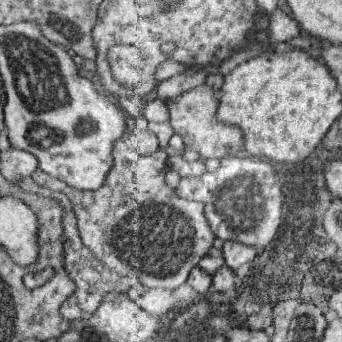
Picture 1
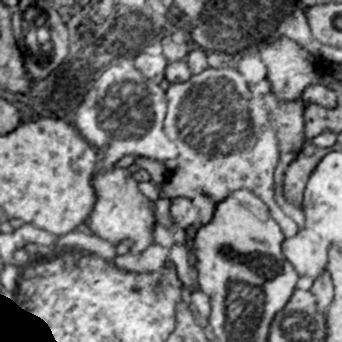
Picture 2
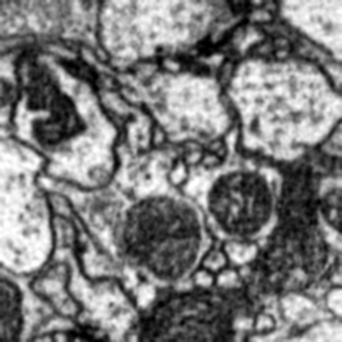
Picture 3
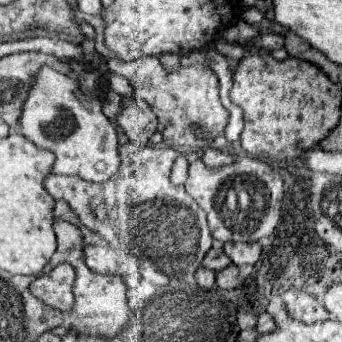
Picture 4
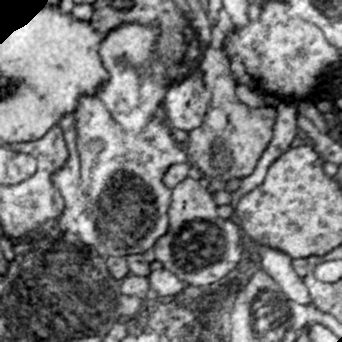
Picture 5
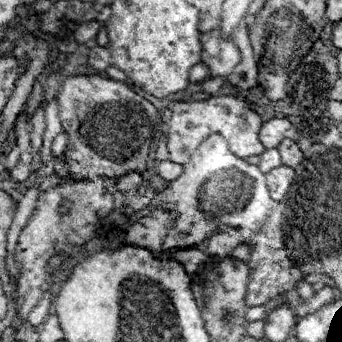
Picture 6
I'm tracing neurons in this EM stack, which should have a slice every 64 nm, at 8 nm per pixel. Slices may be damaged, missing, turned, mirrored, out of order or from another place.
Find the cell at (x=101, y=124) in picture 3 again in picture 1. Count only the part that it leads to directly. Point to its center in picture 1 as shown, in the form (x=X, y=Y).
(x=51, y=110)

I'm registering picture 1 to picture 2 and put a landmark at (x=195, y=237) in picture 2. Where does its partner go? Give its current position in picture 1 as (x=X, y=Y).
(x=118, y=125)

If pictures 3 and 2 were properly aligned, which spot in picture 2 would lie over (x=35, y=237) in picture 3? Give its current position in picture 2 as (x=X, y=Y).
(x=322, y=178)

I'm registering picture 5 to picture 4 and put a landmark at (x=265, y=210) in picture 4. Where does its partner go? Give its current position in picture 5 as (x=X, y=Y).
(x=208, y=266)

